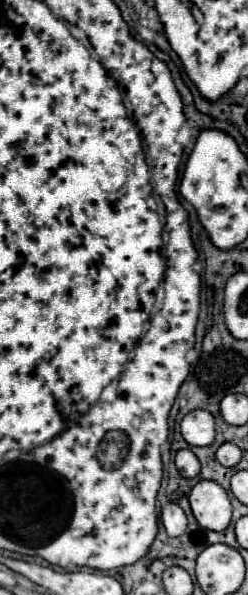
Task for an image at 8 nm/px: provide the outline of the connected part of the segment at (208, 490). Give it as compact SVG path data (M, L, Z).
M200 480L190 496L190 508L194 512L196 522L206 530L224 530L232 520L232 504L226 490L212 482Z

